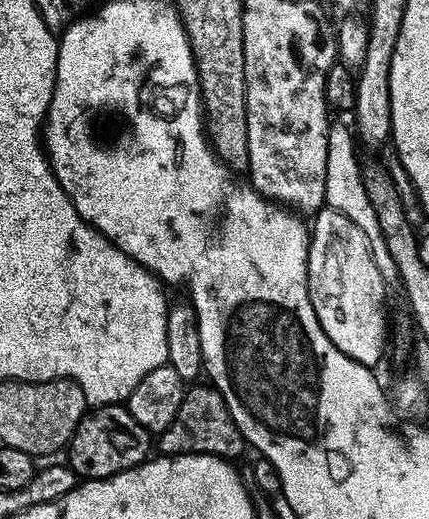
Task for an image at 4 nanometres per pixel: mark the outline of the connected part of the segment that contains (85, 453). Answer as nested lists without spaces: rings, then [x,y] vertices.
[[[129,406],[96,407],[87,410],[70,438],[68,465],[75,475],[83,480],[107,479],[121,471],[142,466],[151,454],[150,439],[152,439],[151,432],[144,430],[140,421],[132,417]]]

